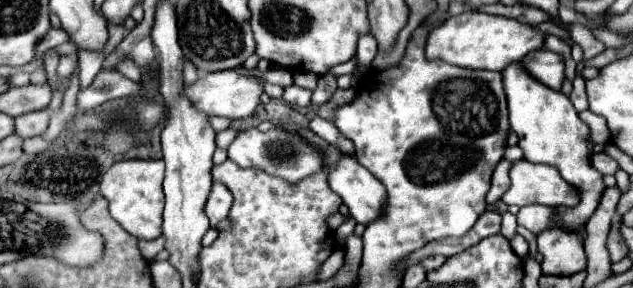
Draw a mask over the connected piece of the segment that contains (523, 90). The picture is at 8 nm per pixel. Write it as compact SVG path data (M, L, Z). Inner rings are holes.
M518 62L510 64L502 70L504 90L508 96L510 110L510 128L518 134L518 146L524 150L524 158L536 164L556 166L560 176L580 192L580 202L574 208L558 206L554 208L554 220L560 230L582 234L588 218L598 208L602 194L606 190L604 176L592 166L592 144L590 144L590 128L578 118L568 96L562 92L544 88L544 84L536 82Z

